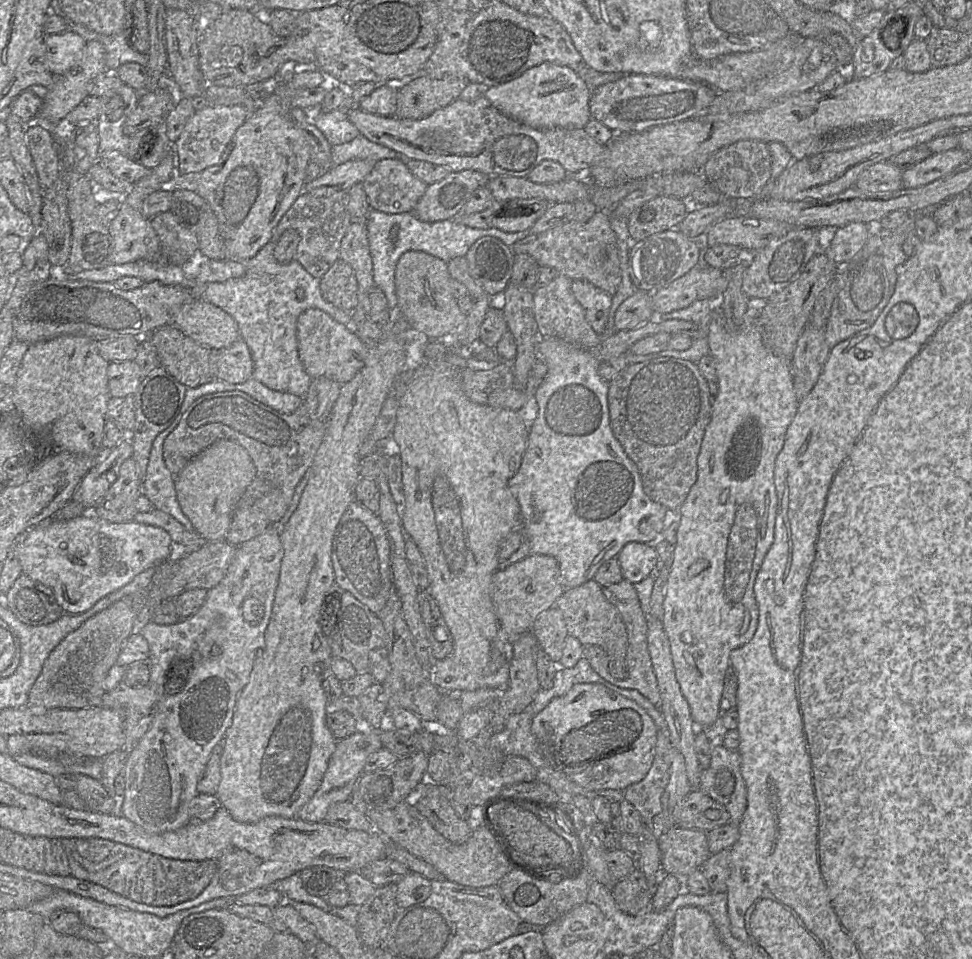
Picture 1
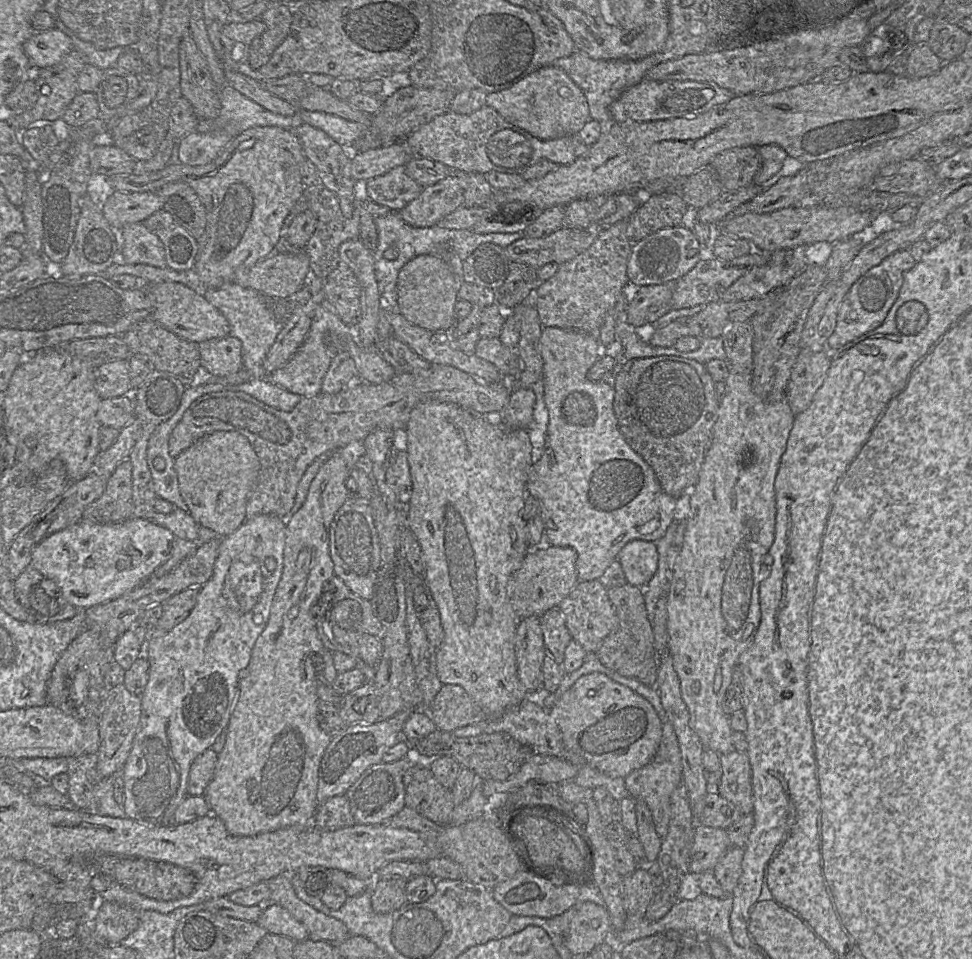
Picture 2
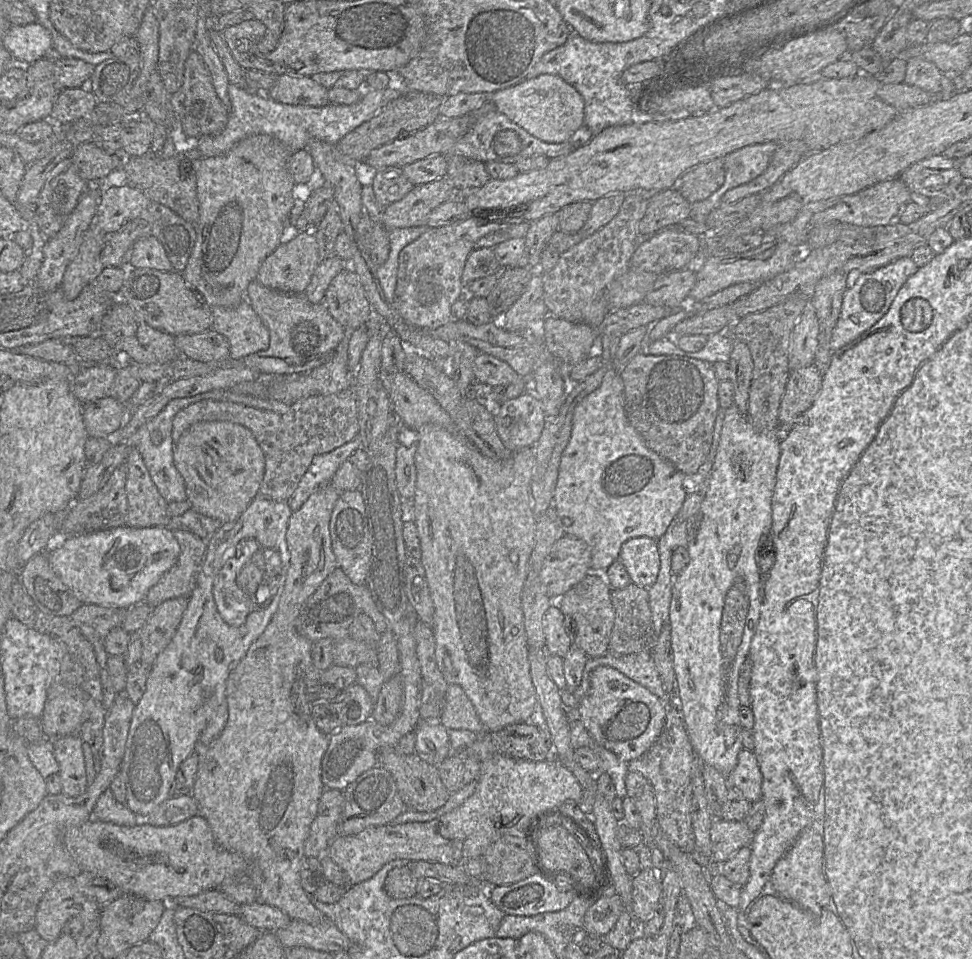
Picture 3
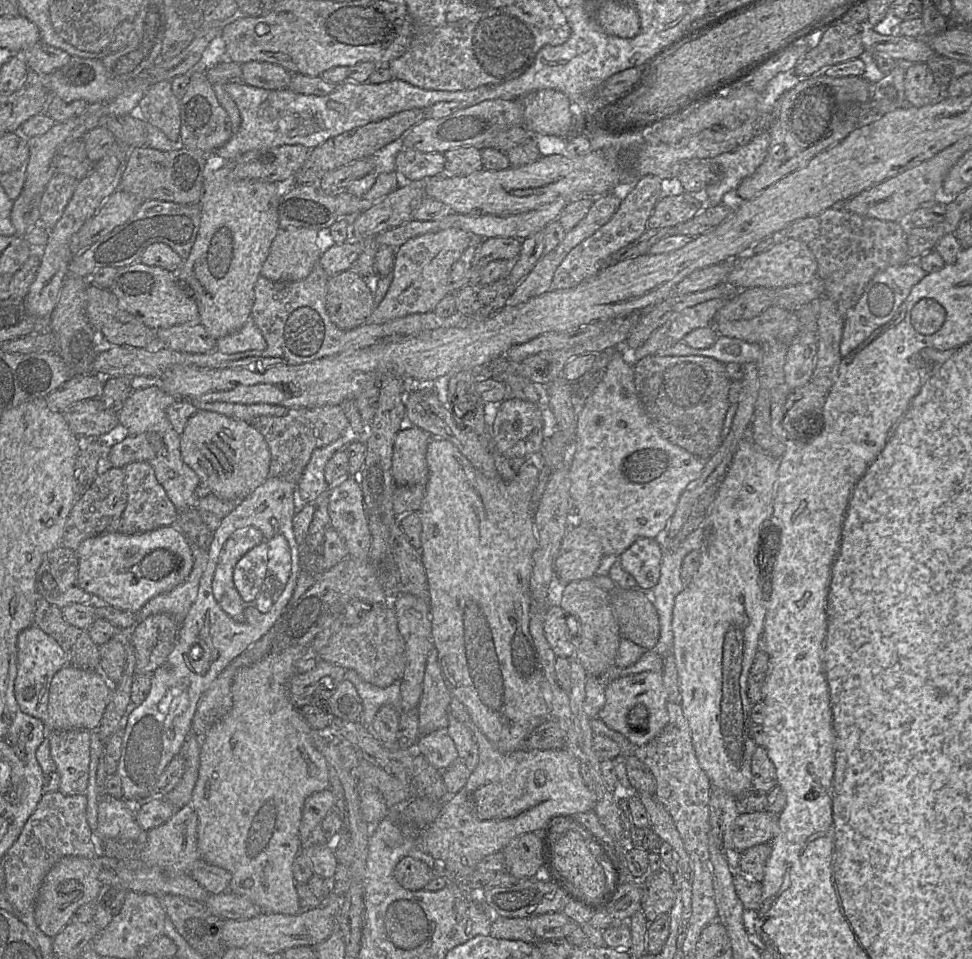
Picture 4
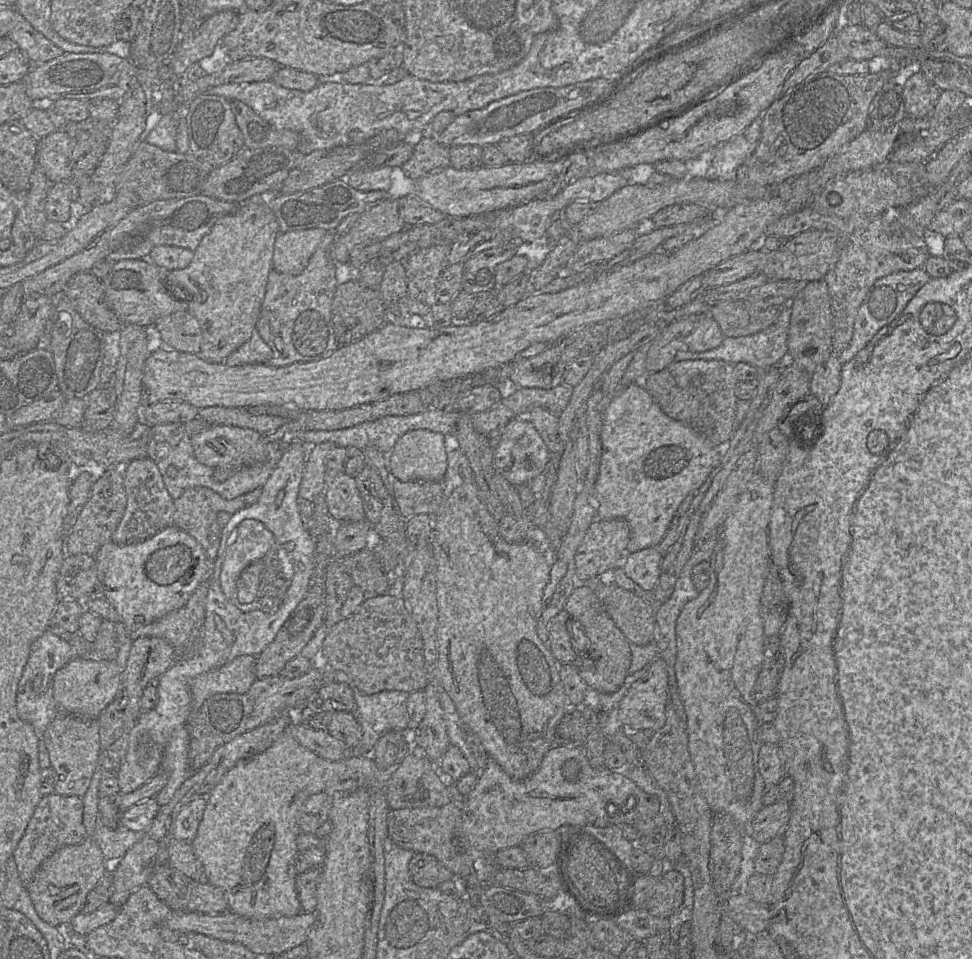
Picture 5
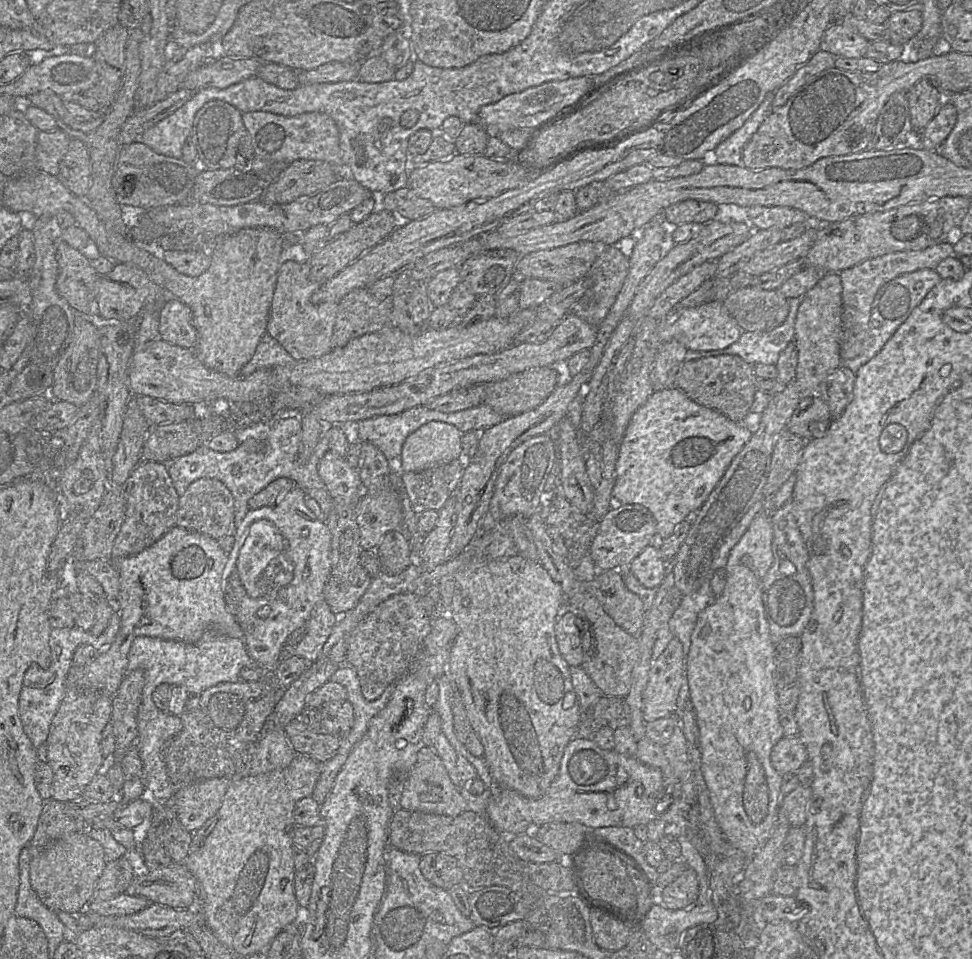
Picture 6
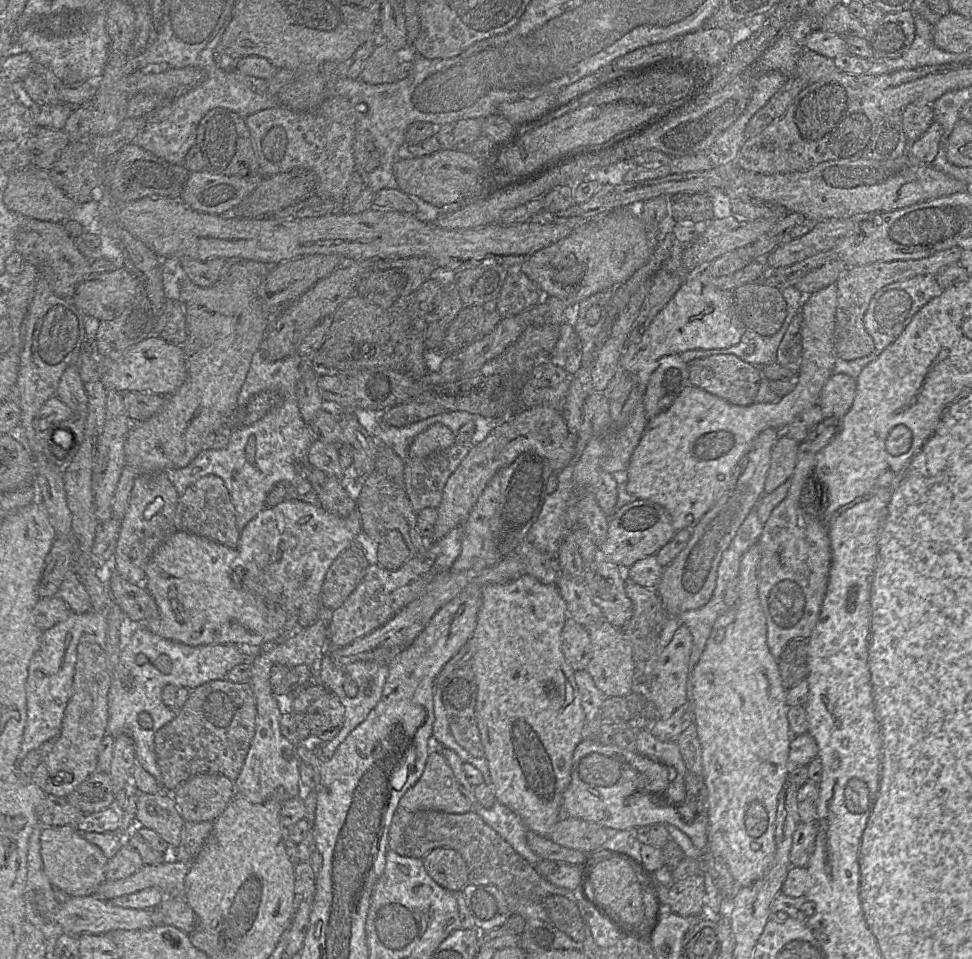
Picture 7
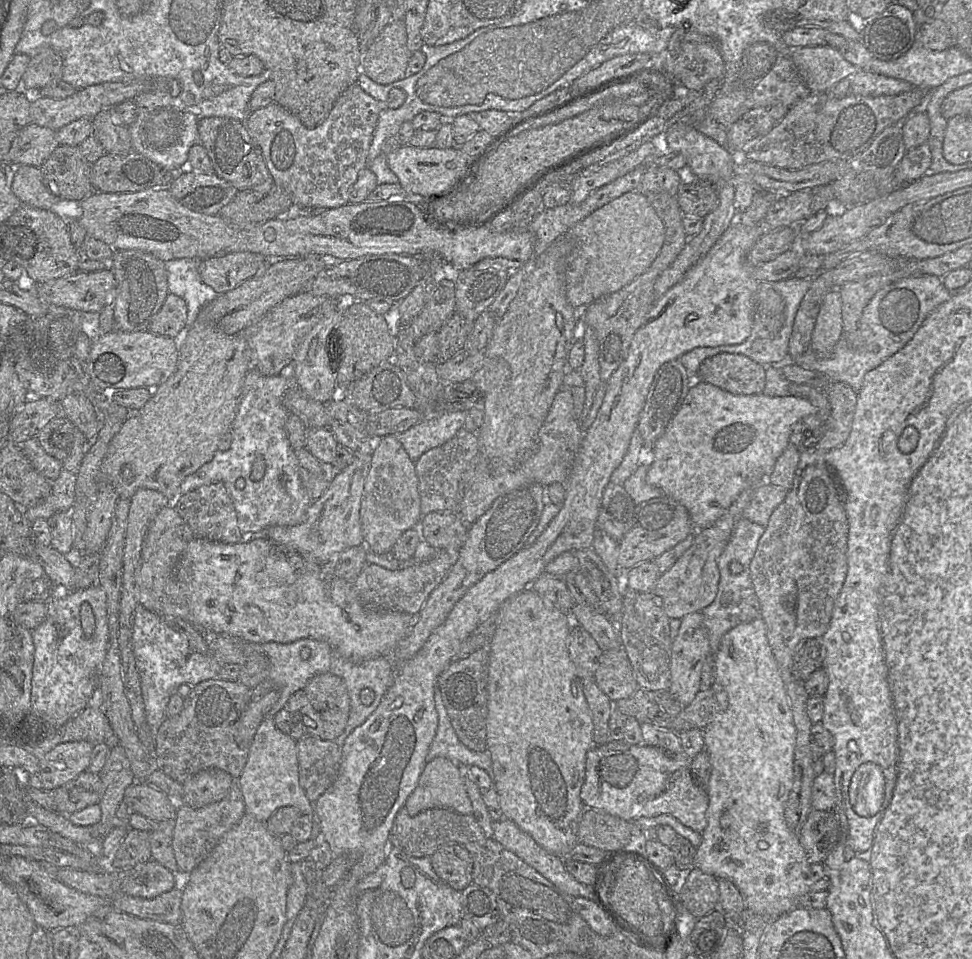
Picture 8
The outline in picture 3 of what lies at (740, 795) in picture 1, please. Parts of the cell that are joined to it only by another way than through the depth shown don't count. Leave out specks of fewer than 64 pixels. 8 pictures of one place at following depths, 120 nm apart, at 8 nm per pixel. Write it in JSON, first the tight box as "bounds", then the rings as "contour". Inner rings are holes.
{"bounds":[727,749,762,802],"contour":[[[743,749],[738,755],[738,763],[727,776],[731,787],[737,789],[750,802],[762,798],[762,773],[753,751]]]}

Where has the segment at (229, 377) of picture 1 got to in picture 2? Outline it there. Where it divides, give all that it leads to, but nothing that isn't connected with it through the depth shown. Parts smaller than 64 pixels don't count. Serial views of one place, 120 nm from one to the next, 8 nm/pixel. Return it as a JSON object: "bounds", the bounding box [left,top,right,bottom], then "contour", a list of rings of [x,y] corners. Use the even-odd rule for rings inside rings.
{"bounds":[198,336,244,377],"contour":[[[234,336],[215,338],[198,344],[201,369],[212,376],[226,377],[244,368],[242,343]]]}

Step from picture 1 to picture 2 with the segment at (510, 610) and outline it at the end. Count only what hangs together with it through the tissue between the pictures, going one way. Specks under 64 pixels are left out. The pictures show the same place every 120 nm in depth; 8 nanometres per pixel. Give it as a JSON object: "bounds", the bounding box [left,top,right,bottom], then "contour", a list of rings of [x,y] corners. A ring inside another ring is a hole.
{"bounds":[508,544,578,619],"contour":[[[543,544],[531,548],[508,582],[508,599],[516,616],[519,619],[540,617],[547,610],[558,607],[578,582],[576,559],[577,554],[570,547]]]}

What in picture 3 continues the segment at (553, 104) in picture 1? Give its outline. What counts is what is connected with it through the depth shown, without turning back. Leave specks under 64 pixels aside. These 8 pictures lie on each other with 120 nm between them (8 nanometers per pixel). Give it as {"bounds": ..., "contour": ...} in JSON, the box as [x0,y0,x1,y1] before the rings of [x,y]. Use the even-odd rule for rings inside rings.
{"bounds":[489,74,584,143],"contour":[[[544,74],[523,80],[493,93],[489,101],[498,112],[547,143],[569,142],[572,135],[584,125],[584,99],[572,85],[556,75]]]}

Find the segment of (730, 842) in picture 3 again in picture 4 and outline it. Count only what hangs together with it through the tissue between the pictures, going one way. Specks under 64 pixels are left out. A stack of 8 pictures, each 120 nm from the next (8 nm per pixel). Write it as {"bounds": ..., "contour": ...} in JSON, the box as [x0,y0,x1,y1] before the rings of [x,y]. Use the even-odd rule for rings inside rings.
{"bounds":[732,810,778,856],"contour":[[[768,810],[741,811],[732,831],[735,856],[758,844],[770,843],[778,830],[777,815]]]}

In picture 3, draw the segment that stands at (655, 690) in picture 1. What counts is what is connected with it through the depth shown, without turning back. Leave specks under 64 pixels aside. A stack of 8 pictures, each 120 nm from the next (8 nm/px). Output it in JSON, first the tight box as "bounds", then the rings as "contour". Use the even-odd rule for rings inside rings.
{"bounds":[609,583,655,656],"contour":[[[630,583],[624,588],[611,589],[611,601],[614,608],[614,625],[611,631],[609,653],[619,656],[650,651],[655,643],[655,630],[649,605],[647,588]]]}

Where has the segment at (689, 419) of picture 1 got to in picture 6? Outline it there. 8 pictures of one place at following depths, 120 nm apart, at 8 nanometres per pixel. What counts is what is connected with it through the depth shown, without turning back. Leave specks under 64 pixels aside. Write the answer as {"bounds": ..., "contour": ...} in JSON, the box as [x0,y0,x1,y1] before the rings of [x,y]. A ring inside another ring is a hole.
{"bounds":[674,354,756,422],"contour":[[[724,354],[684,361],[675,377],[674,387],[697,404],[718,411],[733,422],[743,422],[753,402],[756,379],[753,365],[739,356]]]}

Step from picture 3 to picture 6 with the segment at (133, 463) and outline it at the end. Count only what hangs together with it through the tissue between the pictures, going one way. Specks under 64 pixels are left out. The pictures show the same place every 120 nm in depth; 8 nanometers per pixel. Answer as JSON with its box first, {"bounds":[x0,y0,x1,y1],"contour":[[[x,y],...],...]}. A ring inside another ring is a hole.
{"bounds":[110,460,179,561],"contour":[[[142,460],[122,485],[126,497],[125,518],[117,534],[110,561],[136,555],[158,541],[175,525],[179,498],[165,464]]]}

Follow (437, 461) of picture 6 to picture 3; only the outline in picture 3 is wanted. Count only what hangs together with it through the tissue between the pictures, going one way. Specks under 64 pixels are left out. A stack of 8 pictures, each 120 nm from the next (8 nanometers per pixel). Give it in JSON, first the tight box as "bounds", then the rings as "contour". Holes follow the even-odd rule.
{"bounds":[395,444,416,500],"contour":[[[416,444],[409,447],[399,445],[396,451],[395,480],[397,490],[401,498],[409,500],[413,499],[416,487],[415,452],[416,452]]]}

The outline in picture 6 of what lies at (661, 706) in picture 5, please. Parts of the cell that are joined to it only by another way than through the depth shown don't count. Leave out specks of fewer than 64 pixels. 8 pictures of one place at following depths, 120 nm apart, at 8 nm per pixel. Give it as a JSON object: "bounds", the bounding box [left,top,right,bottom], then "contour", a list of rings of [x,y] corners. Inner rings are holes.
{"bounds":[643,636,683,723],"contour":[[[673,636],[649,669],[648,681],[643,693],[645,723],[666,718],[677,711],[682,668],[683,645]]]}

